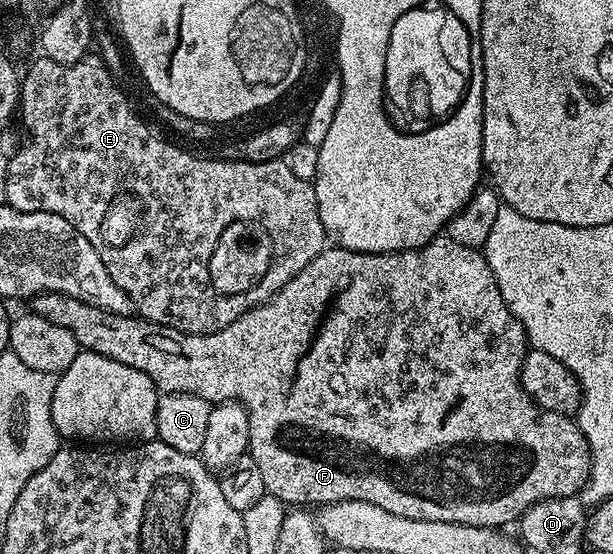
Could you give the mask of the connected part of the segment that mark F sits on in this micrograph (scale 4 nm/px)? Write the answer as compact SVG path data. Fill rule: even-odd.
M446 233L437 235L421 247L390 253L362 253L335 245L325 246L324 251L306 265L306 269L282 285L282 289L273 293L265 303L251 307L238 317L238 321L230 321L226 329L205 335L187 335L178 329L151 323L148 319L119 315L57 291L44 291L32 296L30 306L31 314L46 317L46 321L62 325L62 329L70 329L81 349L110 357L110 361L122 361L122 365L130 365L130 369L146 373L146 377L154 381L157 392L166 395L194 393L194 397L202 397L213 405L230 402L243 405L250 417L248 454L262 473L267 494L285 505L323 505L353 499L370 501L370 505L398 513L398 517L414 517L414 521L450 521L504 529L509 526L507 523L515 524L530 505L538 505L538 501L554 497L579 496L588 482L592 458L579 422L570 415L543 411L522 389L520 370L530 350L528 334L518 317L510 313L506 301L502 301L488 258L483 250L458 245L458 241Z

